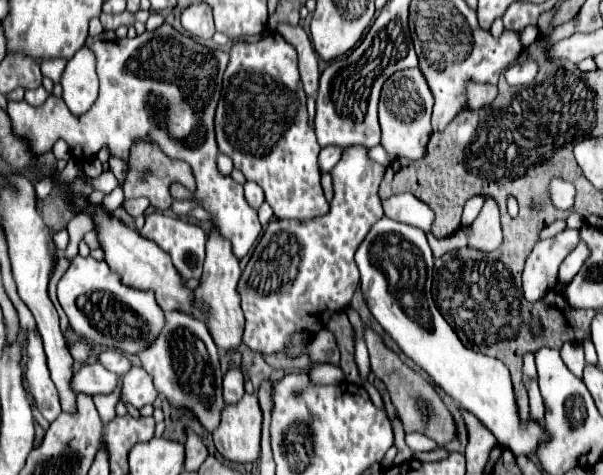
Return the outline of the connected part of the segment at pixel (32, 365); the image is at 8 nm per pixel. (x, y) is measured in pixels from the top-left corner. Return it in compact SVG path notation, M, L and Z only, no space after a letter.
M35 329L28 335L28 372L26 378L30 382L30 392L34 394L36 406L40 414L48 420L54 422L56 416L62 412L60 408L60 398L58 390L50 378L50 370L46 366L46 354L42 348L42 339Z

